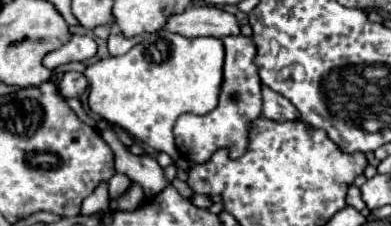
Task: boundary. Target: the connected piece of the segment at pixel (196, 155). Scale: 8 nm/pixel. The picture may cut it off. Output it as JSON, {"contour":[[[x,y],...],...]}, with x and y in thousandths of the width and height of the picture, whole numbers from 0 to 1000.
{"contour":[[[578,164],[568,173],[578,252],[573,252],[573,350],[563,385],[558,465],[532,509],[465,509],[450,535],[445,597],[455,677],[491,721],[527,721],[558,659],[578,659],[588,704],[609,704],[634,659],[634,588],[645,535],[670,509],[670,367],[650,288],[655,208],[639,164]]]}

